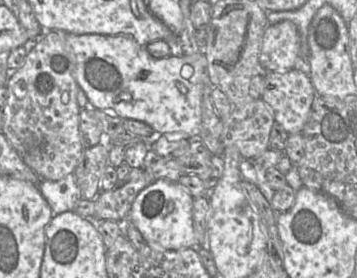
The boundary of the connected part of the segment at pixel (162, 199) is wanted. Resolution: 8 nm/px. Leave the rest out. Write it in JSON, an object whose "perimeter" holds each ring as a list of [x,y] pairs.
{"perimeter":[[[166,179],[153,181],[139,192],[128,217],[148,243],[166,250],[198,247],[192,218],[194,197],[178,182]]]}

